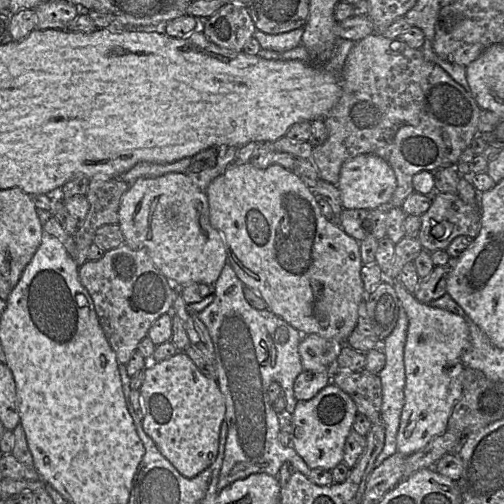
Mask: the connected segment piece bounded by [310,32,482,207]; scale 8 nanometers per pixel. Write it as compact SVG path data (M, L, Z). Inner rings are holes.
M371 33L361 40L355 42L351 48L344 68L341 73L341 96L336 105L324 118L328 130L327 139L320 145L314 146L311 154L311 161L317 169L320 180L337 185L342 164L359 154L372 153L383 158L393 169L397 187L387 207L401 207L404 200L414 192L412 185L413 176L420 171L434 172L439 168L449 165L456 165L459 162L461 152L470 146L471 141L477 135L478 121L482 109L477 105L471 93L466 91L460 84L439 65L427 60L421 49L411 48L396 38L388 38L378 33Z

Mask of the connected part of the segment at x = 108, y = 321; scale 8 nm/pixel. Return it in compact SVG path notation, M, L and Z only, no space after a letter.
M126 243L106 251L105 255L98 261L86 261L79 267L79 279L92 297L100 325L116 354L118 363L124 365L129 362L140 341L147 336L152 323L161 315L170 312L178 292L154 265L145 250L134 250Z

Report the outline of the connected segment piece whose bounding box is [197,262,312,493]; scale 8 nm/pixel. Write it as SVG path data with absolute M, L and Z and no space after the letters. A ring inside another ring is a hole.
M228 262L214 288L213 302L197 315L213 342L217 382L226 406L224 420L227 423L227 438L217 484L218 493L236 480L251 474L264 473L277 477L285 462L308 477L312 469L293 447L284 447L279 442L279 418L268 397L269 385L272 382L279 383L285 398L285 409L293 414L297 404L294 382L303 371L298 351L303 335L269 309L258 310L252 307L244 296L244 284ZM279 327L288 330L288 340L284 343L274 341L274 333Z

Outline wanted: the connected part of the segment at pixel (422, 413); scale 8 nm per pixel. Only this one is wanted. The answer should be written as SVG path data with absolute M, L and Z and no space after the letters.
M400 280L390 282L408 317L404 347L405 403L396 443L397 452L409 457L447 431L449 417L462 394L462 374L465 367L461 357L469 347L470 331L461 316L421 303Z

